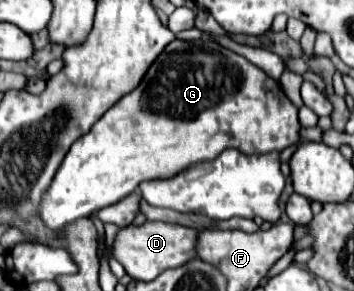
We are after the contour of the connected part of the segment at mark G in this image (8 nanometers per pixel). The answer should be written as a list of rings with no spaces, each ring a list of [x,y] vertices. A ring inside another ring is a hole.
[[[199,39],[199,41],[171,41],[165,51],[157,57],[157,61],[149,67],[147,75],[143,77],[141,85],[137,89],[133,89],[129,95],[125,95],[119,103],[115,103],[93,127],[89,133],[85,133],[83,137],[79,137],[69,153],[65,155],[49,191],[43,195],[43,201],[41,201],[41,207],[39,207],[39,217],[47,223],[49,229],[61,229],[65,223],[71,223],[75,219],[81,219],[81,217],[89,217],[91,213],[97,213],[99,209],[103,207],[109,207],[111,203],[117,203],[121,201],[123,197],[131,195],[139,183],[143,181],[153,181],[153,179],[171,179],[175,177],[177,173],[181,173],[183,169],[195,165],[195,163],[201,163],[201,161],[207,161],[207,159],[215,159],[223,149],[227,147],[233,147],[237,151],[241,151],[243,155],[257,155],[257,153],[271,153],[271,151],[283,151],[285,147],[291,147],[291,145],[297,145],[301,143],[301,137],[299,137],[299,119],[297,119],[297,113],[299,113],[299,107],[295,107],[291,103],[291,99],[283,93],[281,89],[281,83],[275,81],[273,77],[269,77],[261,67],[253,65],[251,61],[247,61],[243,55],[235,55],[227,49],[223,49],[221,45],[217,45],[215,41],[209,41],[209,39]]]

